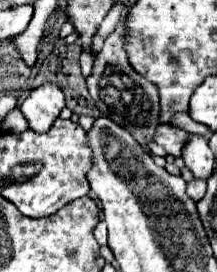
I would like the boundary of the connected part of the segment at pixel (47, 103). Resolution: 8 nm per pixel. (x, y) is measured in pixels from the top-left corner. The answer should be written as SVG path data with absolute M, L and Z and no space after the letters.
M45 83L39 89L31 91L19 109L23 111L31 131L45 133L49 131L53 121L59 117L63 107L65 107L63 91L53 83Z

